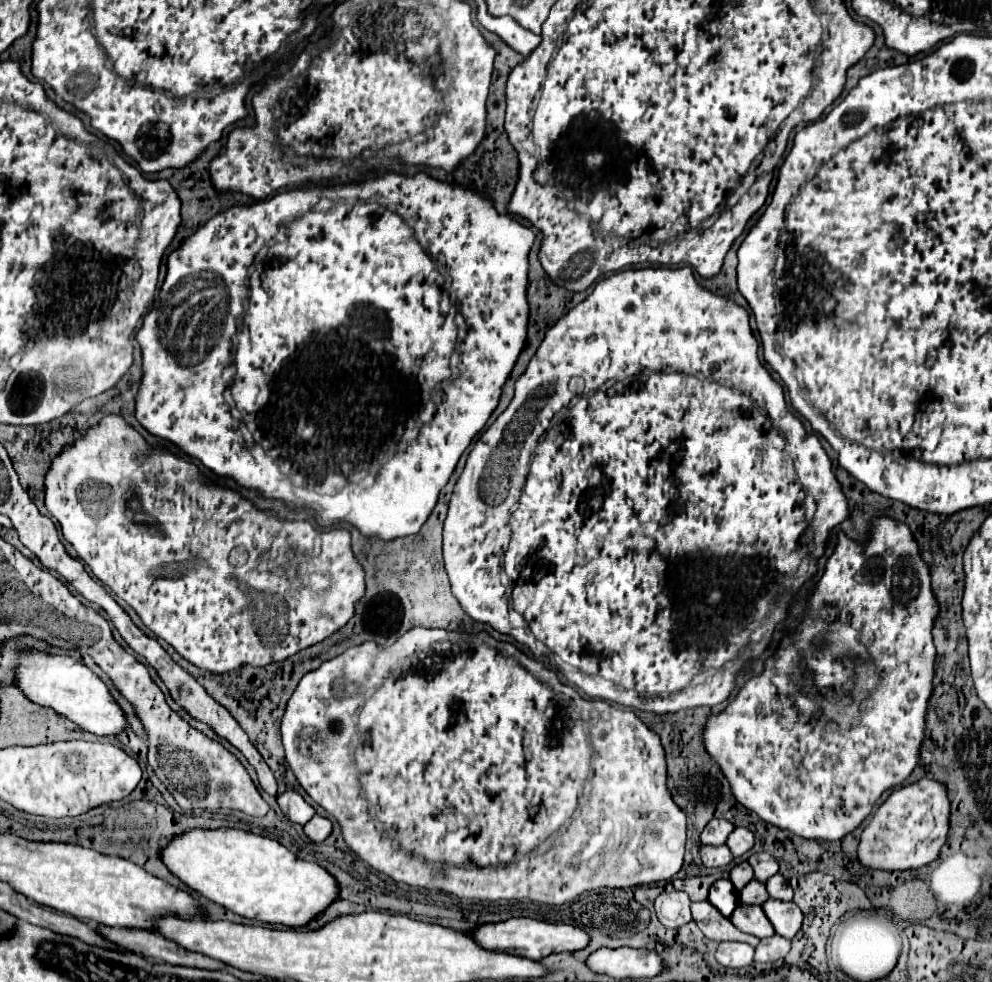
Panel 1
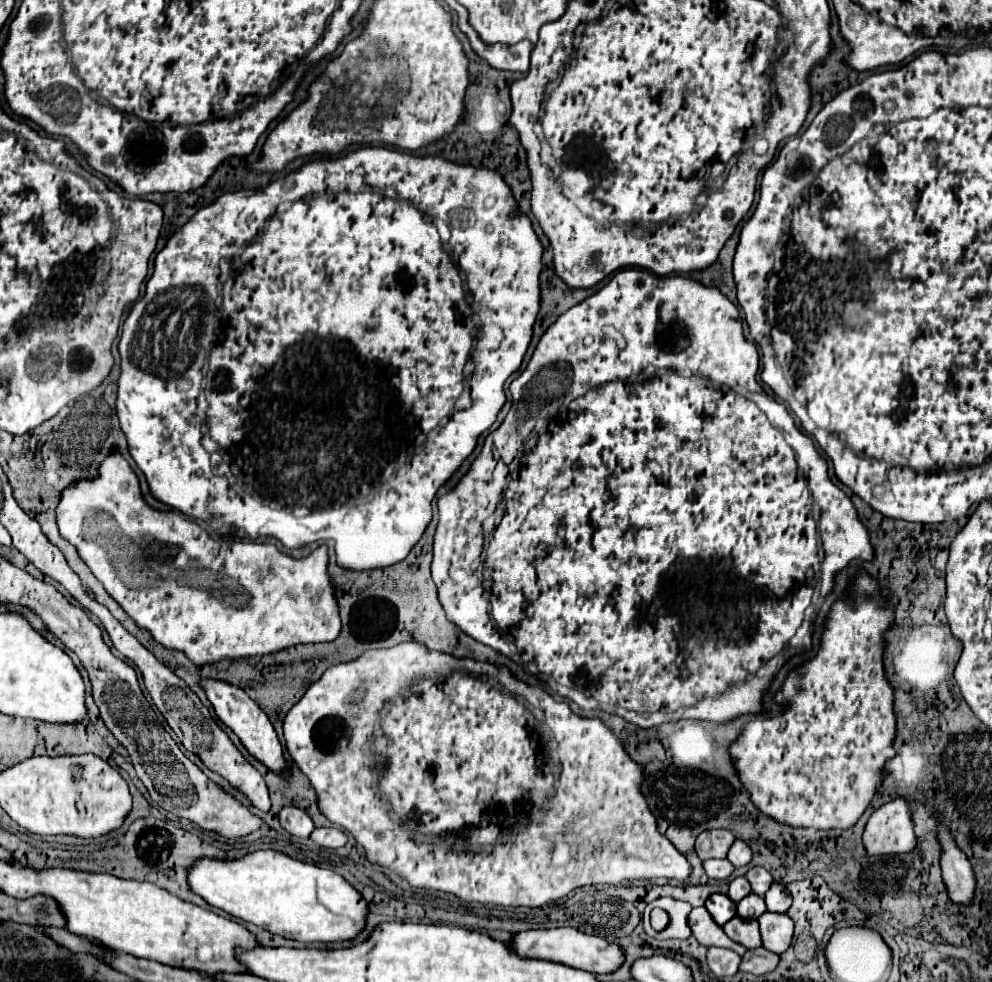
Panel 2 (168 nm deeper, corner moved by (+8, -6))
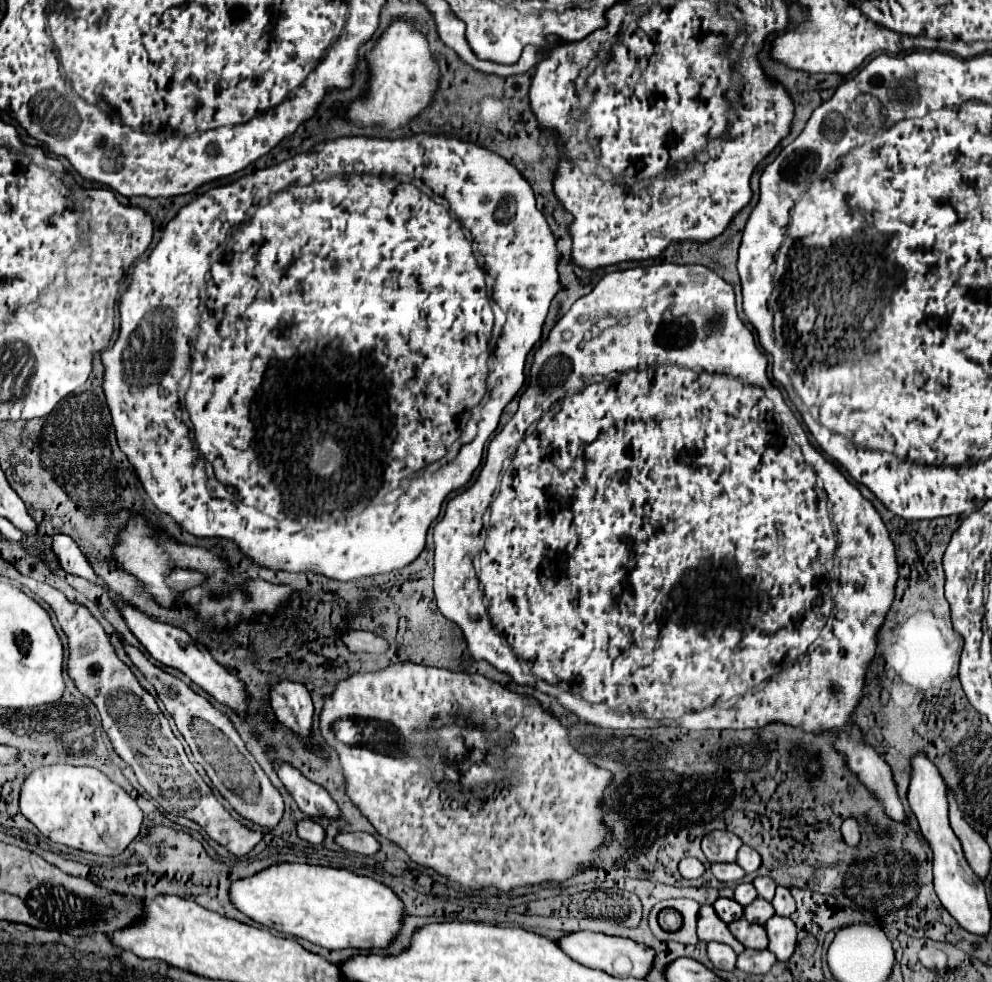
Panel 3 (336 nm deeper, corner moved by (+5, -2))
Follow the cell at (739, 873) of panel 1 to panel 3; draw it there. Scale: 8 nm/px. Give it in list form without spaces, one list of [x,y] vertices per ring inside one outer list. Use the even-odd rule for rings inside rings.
[[[739,884],[735,888],[735,900],[741,906],[749,906],[755,898],[757,898],[757,892],[755,892],[755,886],[753,884]]]

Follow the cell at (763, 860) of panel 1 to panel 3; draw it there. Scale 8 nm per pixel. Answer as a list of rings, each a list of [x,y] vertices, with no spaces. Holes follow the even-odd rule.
[[[759,876],[759,878],[755,878],[753,886],[757,888],[757,894],[759,894],[761,898],[765,898],[767,902],[771,902],[771,900],[773,900],[777,884],[775,884],[771,878],[767,878],[767,876]]]

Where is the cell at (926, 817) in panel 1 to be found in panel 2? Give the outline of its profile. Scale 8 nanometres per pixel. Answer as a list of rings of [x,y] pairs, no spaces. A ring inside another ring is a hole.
[[[898,796],[874,810],[862,842],[868,856],[898,856],[914,852],[918,838],[914,834],[910,800]]]

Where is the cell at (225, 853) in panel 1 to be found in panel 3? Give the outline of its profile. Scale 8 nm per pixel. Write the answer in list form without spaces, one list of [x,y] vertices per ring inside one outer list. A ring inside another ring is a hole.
[[[279,864],[271,866],[255,876],[237,880],[231,888],[233,904],[253,918],[255,922],[273,928],[277,932],[309,940],[311,944],[323,946],[327,950],[343,950],[343,948],[357,948],[357,950],[385,950],[393,944],[397,934],[401,932],[403,918],[405,918],[405,904],[403,900],[383,882],[377,882],[367,876],[357,876],[349,870],[327,868],[327,866],[311,866],[311,864]]]

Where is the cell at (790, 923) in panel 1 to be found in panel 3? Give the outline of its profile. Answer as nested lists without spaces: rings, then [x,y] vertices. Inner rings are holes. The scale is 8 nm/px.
[[[773,916],[767,924],[765,930],[769,934],[769,952],[777,956],[779,962],[787,962],[793,956],[793,950],[797,946],[797,928],[791,918],[781,918]]]

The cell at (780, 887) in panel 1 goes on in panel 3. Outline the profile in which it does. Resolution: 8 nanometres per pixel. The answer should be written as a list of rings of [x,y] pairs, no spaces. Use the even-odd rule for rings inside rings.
[[[777,888],[777,894],[773,898],[773,908],[779,916],[791,916],[795,912],[795,900],[789,892],[789,888]]]

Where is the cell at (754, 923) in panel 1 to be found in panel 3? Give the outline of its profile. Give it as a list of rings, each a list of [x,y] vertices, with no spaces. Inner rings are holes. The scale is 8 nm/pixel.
[[[741,918],[739,922],[733,922],[729,926],[729,930],[735,934],[735,938],[739,938],[739,942],[745,948],[751,948],[751,950],[765,950],[767,948],[767,932],[763,926],[749,924],[749,922],[745,922],[745,918]]]

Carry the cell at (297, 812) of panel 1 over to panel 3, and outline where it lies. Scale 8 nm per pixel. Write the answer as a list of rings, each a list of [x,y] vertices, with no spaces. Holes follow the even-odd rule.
[[[305,818],[297,824],[297,834],[301,840],[307,840],[309,844],[321,844],[325,840],[325,830],[311,818]]]

